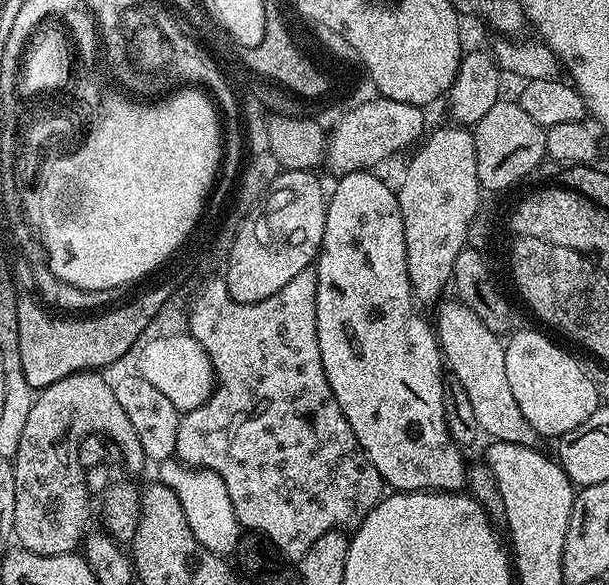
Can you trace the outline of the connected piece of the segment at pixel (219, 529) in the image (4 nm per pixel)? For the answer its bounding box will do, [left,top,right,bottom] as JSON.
[160,460,240,555]

